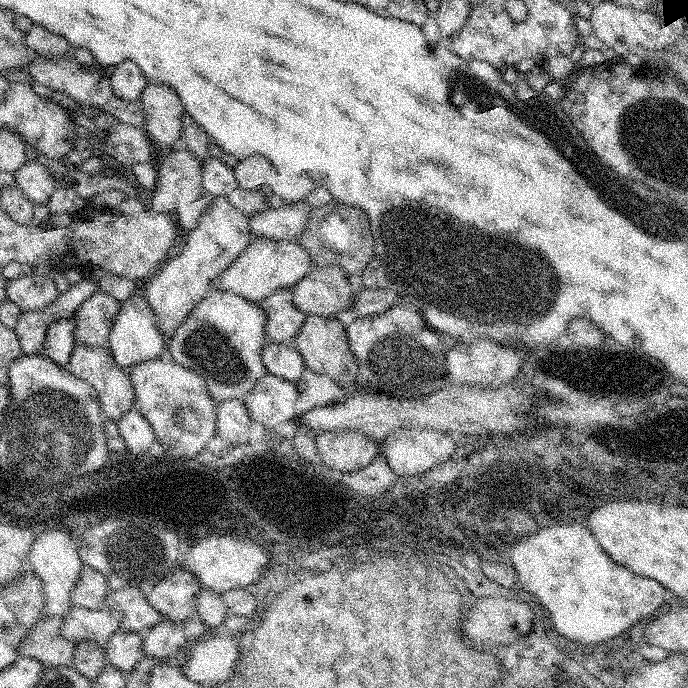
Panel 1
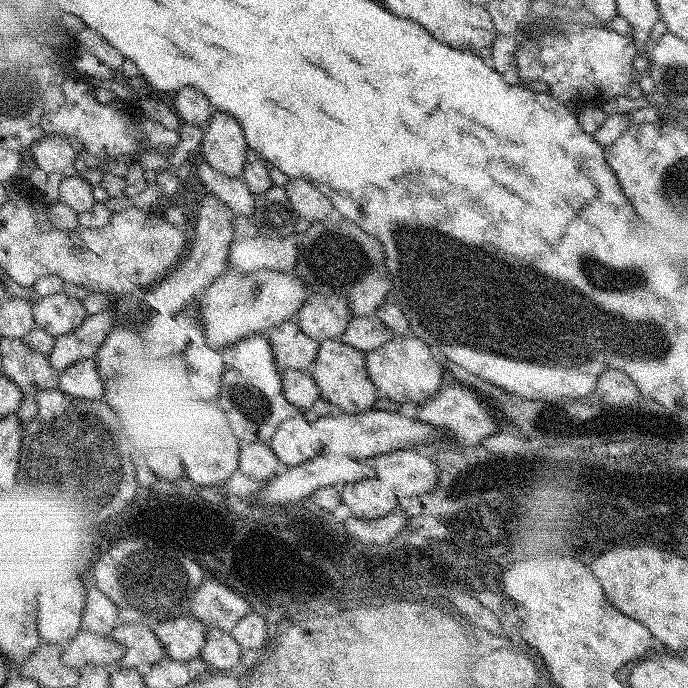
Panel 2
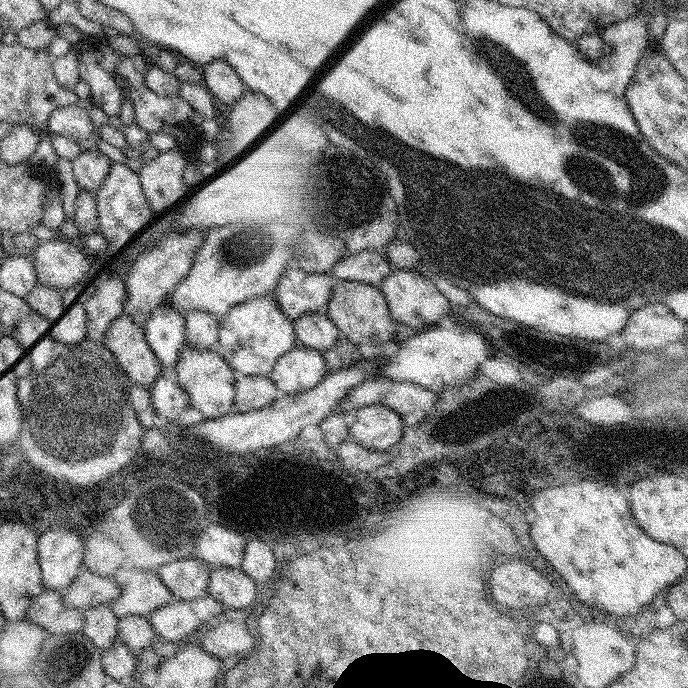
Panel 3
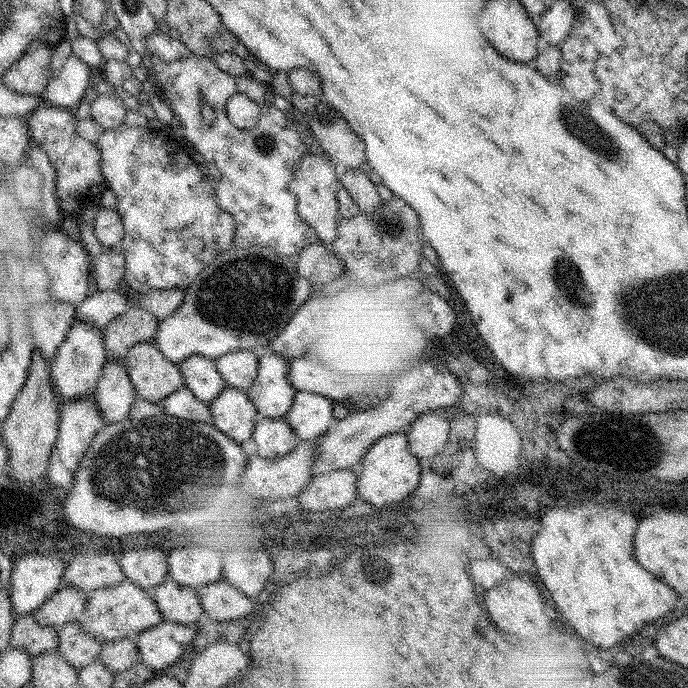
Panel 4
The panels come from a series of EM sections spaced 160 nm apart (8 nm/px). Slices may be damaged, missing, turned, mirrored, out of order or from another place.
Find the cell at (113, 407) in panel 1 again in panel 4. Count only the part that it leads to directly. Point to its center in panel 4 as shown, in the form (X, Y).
(156, 378)

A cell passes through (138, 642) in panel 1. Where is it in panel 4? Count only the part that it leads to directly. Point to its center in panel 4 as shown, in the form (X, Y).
(118, 656)

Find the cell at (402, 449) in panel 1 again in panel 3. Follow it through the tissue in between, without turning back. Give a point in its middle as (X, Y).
(412, 403)

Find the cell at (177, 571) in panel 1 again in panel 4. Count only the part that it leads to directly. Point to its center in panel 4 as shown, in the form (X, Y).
(182, 605)

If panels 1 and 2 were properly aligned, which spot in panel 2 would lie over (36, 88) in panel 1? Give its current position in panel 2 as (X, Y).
(96, 88)

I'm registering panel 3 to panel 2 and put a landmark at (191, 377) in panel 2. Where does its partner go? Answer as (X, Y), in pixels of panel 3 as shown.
(192, 307)

